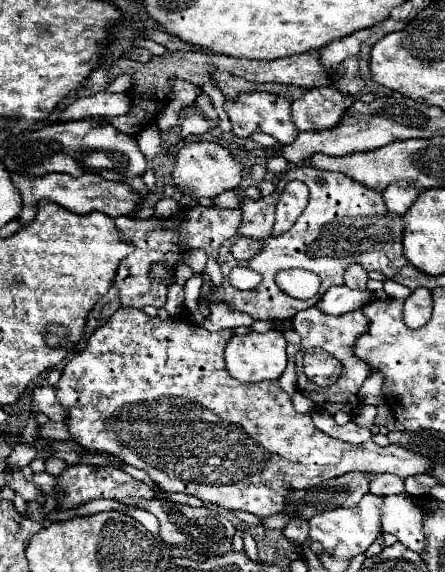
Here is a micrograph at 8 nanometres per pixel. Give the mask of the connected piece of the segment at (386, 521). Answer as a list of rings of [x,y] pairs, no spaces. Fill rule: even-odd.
[[[409,493],[385,497],[381,507],[381,527],[393,533],[405,547],[421,553],[425,549],[425,535],[421,533],[421,505]]]

